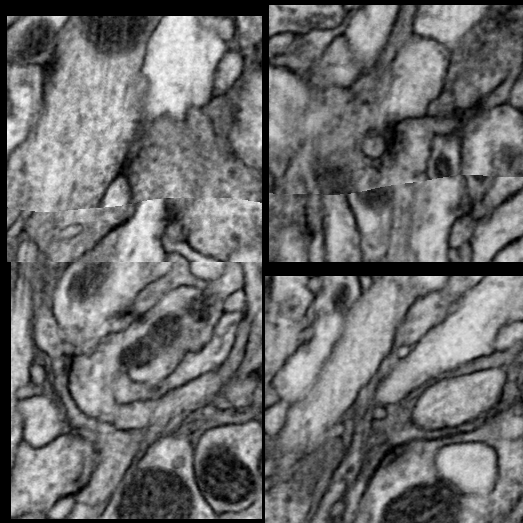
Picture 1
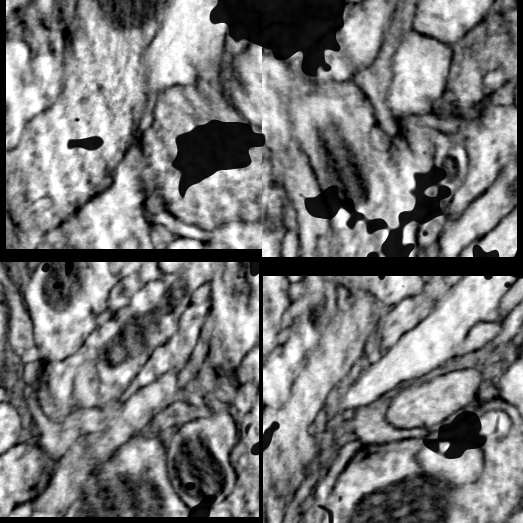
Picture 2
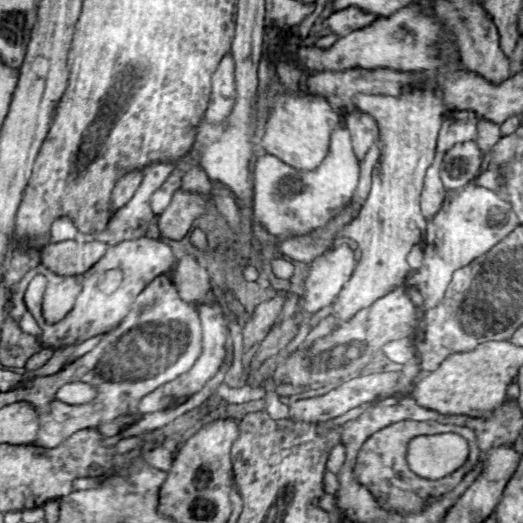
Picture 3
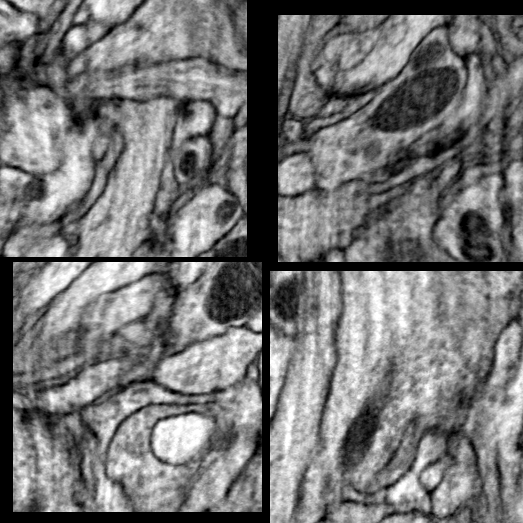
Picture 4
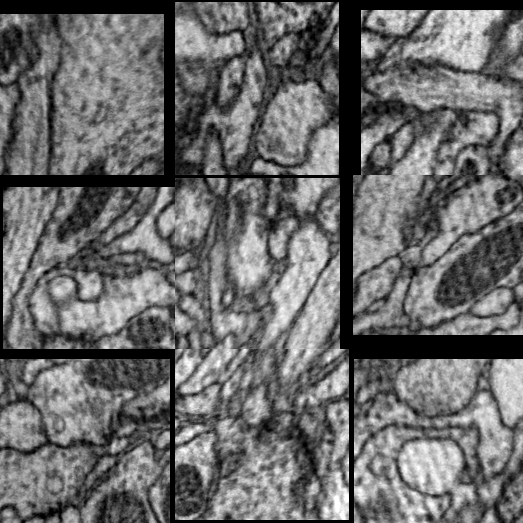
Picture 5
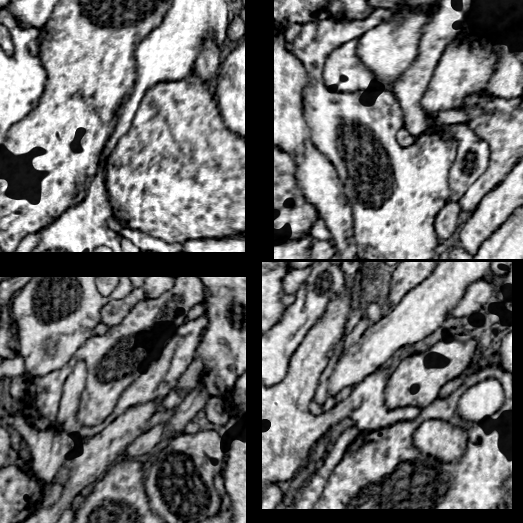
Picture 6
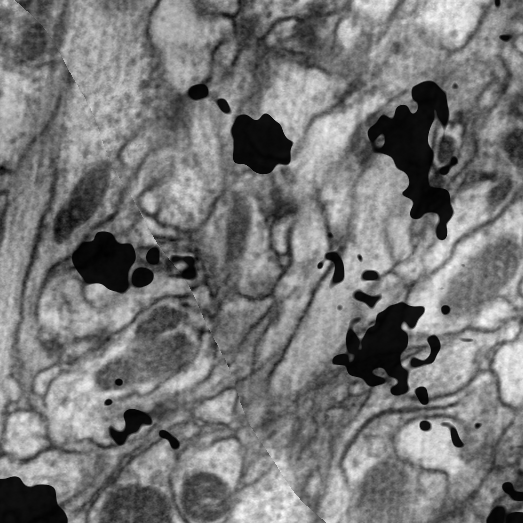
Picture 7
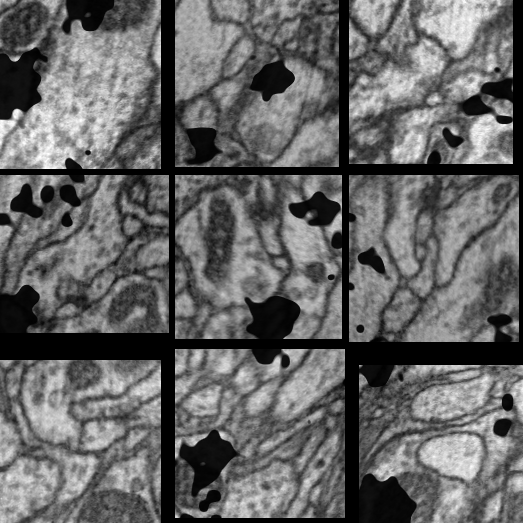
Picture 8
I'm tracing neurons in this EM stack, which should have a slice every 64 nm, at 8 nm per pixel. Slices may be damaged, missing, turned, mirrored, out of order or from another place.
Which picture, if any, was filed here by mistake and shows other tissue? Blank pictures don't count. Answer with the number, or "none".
none

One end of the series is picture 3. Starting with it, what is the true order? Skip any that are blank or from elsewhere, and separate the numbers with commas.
3, 4, 5, 7, 8, 1, 2, 6

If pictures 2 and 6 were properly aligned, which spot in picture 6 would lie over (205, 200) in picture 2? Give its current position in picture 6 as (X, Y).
(163, 217)

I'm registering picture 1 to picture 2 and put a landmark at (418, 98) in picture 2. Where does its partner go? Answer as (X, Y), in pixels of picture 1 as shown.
(416, 101)

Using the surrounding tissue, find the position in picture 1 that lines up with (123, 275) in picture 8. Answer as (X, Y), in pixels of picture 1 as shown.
(171, 287)

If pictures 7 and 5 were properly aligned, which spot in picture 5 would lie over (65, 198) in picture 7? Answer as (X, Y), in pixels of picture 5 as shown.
(69, 208)

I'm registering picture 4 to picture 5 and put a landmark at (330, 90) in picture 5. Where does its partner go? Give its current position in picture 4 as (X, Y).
(66, 94)

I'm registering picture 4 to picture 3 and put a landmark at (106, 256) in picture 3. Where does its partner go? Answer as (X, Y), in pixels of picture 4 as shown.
(382, 522)

